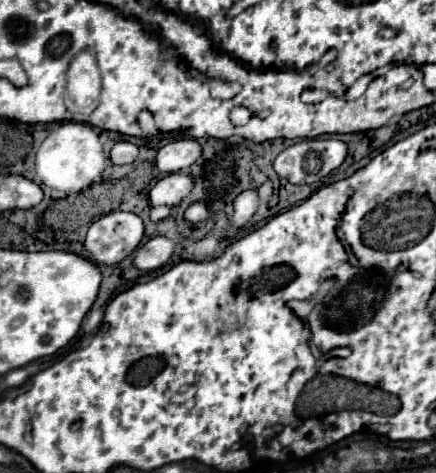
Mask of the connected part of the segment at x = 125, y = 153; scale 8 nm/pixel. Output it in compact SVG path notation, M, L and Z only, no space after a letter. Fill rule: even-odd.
M116 142L110 150L110 160L112 164L130 164L138 156L138 148L130 142Z

